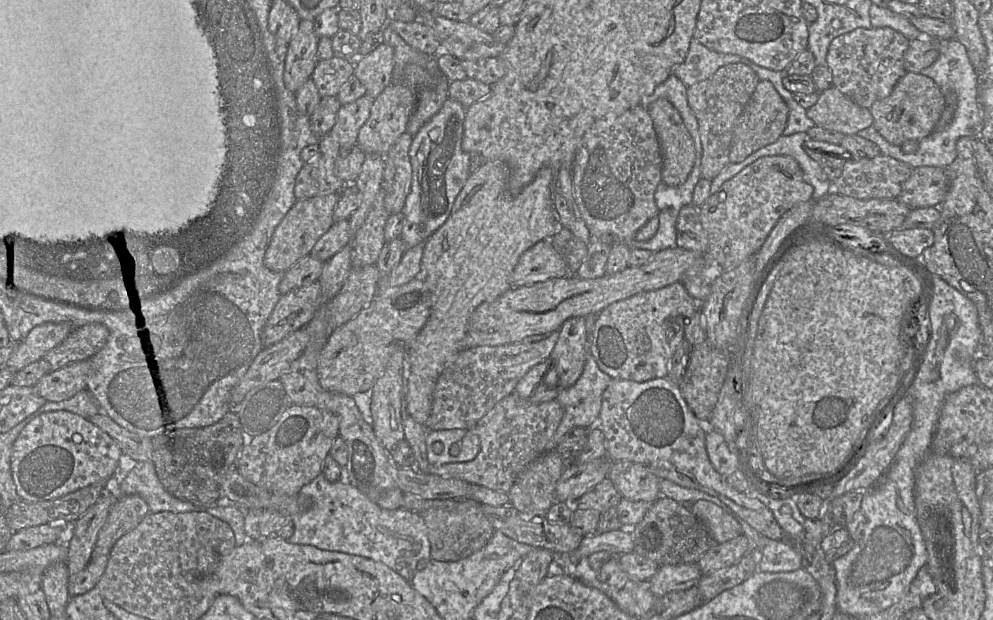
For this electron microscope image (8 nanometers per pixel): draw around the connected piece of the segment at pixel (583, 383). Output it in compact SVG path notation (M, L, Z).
M587 352L583 372L574 385L563 389L556 400L564 409L553 441L557 446L563 436L574 427L590 429L597 425L601 411L602 394L612 378L600 370Z

